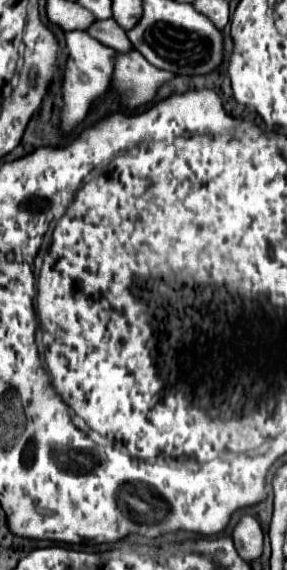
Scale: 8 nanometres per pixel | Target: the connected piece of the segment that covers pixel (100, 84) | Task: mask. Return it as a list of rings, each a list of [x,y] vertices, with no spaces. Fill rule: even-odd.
[[[69,31],[65,33],[67,43],[67,63],[65,63],[65,77],[63,77],[63,107],[61,107],[61,133],[71,133],[77,129],[77,125],[85,119],[87,109],[95,97],[99,97],[107,87],[111,79],[111,55],[115,55],[113,49],[103,47],[95,43],[89,35],[83,35],[83,31]]]

